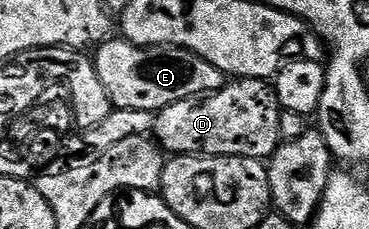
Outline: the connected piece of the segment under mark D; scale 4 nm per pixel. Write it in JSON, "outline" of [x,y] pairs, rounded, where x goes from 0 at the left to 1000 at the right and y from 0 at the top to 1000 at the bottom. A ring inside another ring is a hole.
{"outline":[[[637,345],[593,402],[499,428],[436,472],[417,511],[420,611],[472,681],[648,681],[718,703],[767,624],[770,476],[718,349]]]}

